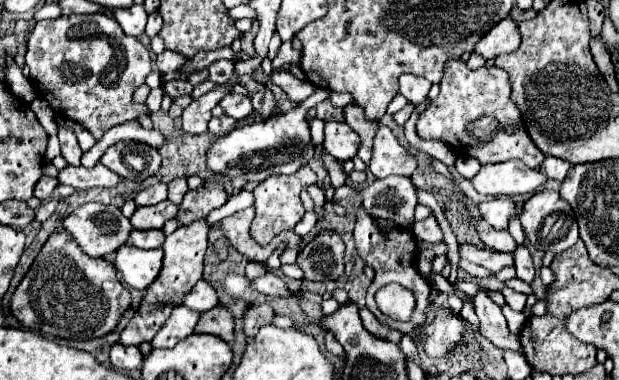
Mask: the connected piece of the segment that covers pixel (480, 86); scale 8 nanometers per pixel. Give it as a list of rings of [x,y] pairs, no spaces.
[[[450,58],[444,68],[438,98],[432,100],[418,116],[418,136],[424,140],[442,140],[450,144],[458,156],[472,156],[480,164],[496,164],[518,158],[526,166],[538,168],[546,156],[534,146],[510,92],[512,86],[508,72],[496,66],[470,70],[460,58]]]

